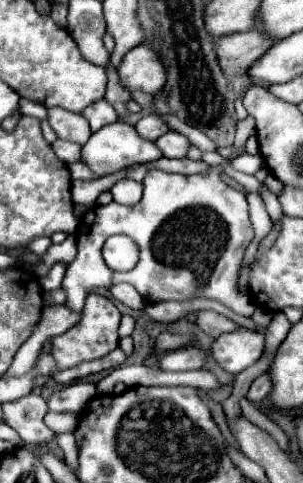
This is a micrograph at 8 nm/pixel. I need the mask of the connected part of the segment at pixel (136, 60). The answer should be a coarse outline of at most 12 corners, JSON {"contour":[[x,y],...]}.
{"contour":[[145,45],[133,47],[119,65],[127,91],[155,95],[163,65]]}

